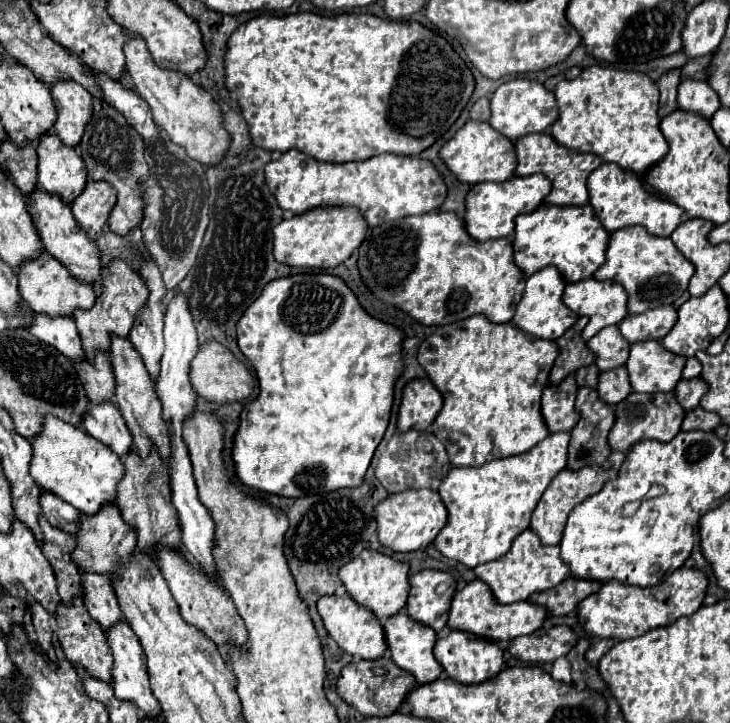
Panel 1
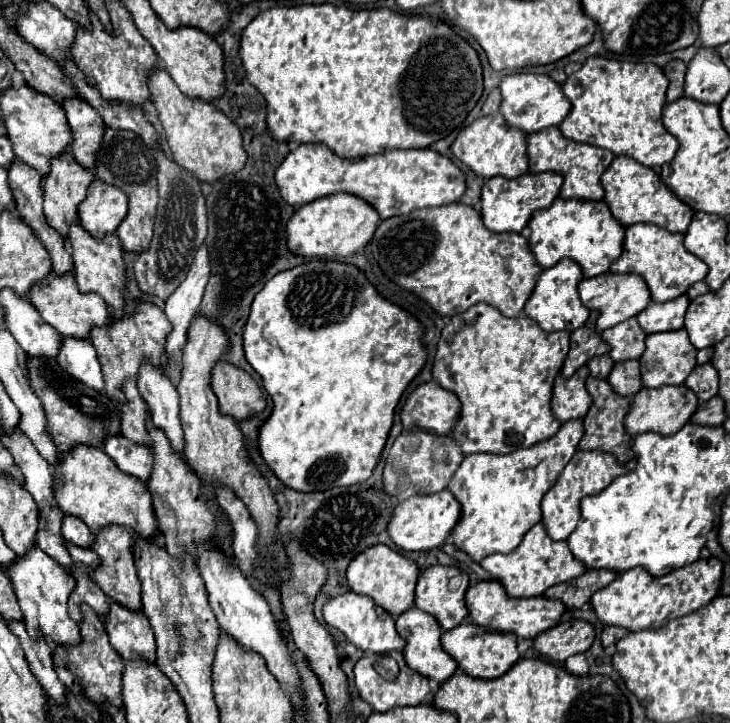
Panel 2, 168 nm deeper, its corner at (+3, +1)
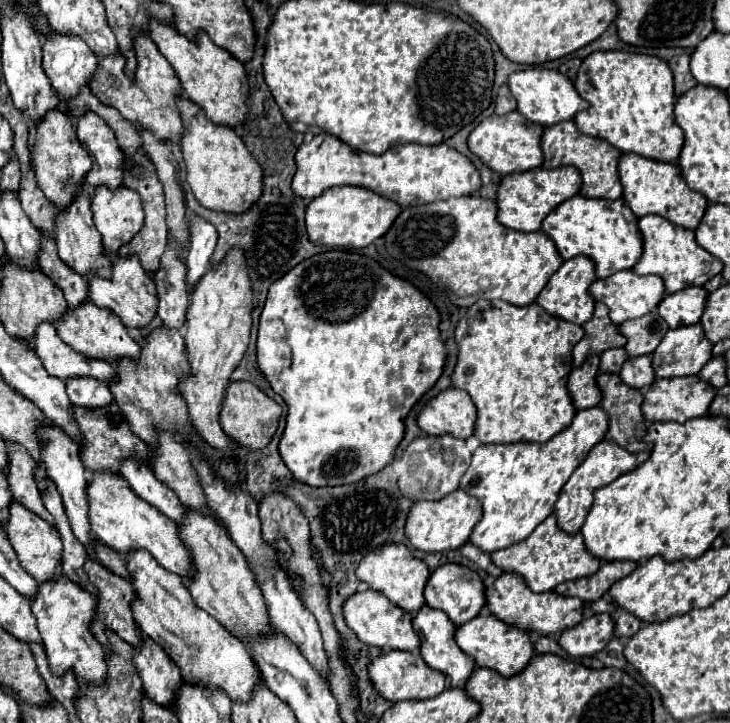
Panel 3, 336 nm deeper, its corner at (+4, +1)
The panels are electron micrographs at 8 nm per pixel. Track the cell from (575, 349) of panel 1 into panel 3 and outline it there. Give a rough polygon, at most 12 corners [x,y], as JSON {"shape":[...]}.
{"shape":[[596,303],[586,321],[584,337],[572,351],[574,367],[590,355],[624,347],[626,339]]}

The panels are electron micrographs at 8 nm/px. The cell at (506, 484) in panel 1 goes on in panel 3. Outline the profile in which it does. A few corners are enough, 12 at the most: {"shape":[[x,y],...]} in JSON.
{"shape":[[578,411],[546,443],[480,445],[460,487],[484,513],[470,543],[526,539],[602,441],[606,413]]}

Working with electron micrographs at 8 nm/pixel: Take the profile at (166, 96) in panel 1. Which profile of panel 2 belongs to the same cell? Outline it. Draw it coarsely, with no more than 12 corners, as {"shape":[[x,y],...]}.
{"shape":[[165,71],[149,87],[171,157],[201,183],[245,165],[239,127],[183,95]]}

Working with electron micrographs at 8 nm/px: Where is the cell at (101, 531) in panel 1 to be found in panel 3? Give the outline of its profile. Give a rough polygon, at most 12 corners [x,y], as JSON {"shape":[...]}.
{"shape":[[146,549],[124,555],[140,631],[182,677],[248,701],[260,673]]}

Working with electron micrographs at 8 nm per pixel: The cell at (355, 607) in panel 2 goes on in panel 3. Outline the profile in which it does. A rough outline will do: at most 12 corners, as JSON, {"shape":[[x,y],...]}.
{"shape":[[372,589],[342,605],[362,643],[418,651],[412,615]]}

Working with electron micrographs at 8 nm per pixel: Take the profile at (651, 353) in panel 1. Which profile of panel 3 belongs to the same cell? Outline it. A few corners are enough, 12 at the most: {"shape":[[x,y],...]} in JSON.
{"shape":[[700,323],[652,353],[656,377],[698,375],[712,357]]}

